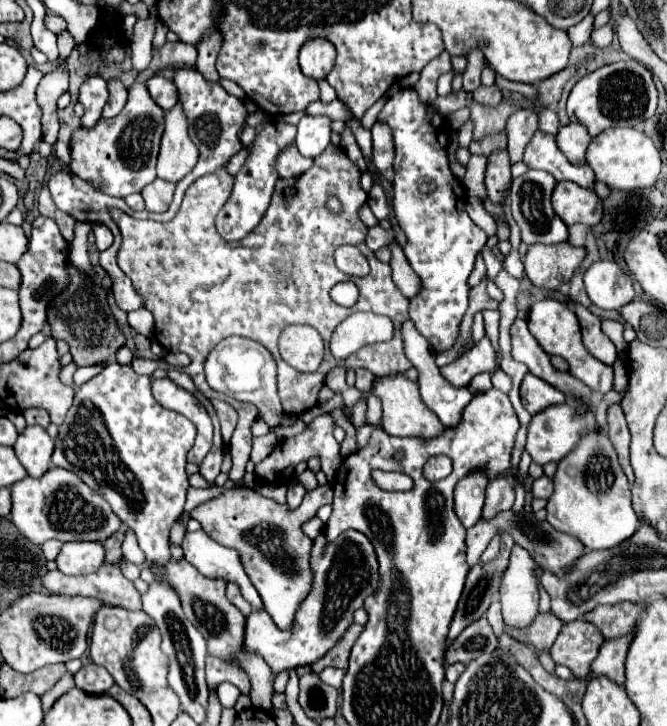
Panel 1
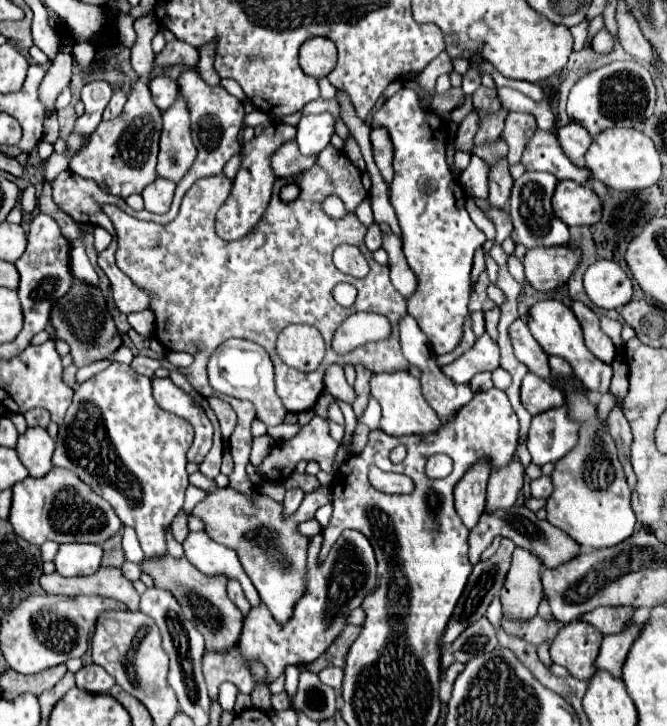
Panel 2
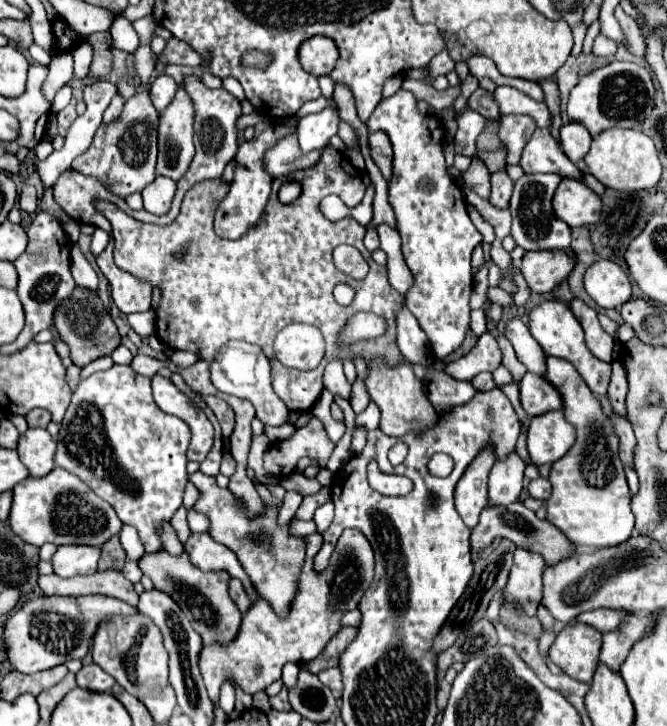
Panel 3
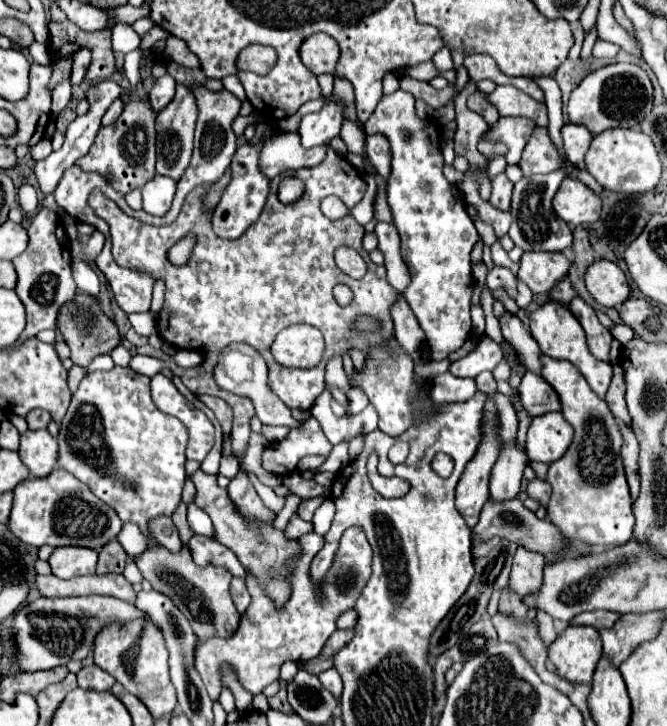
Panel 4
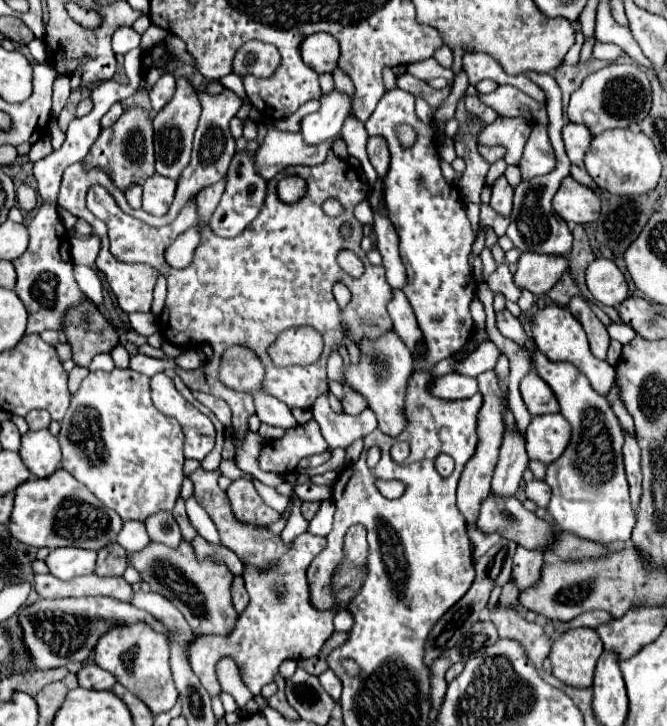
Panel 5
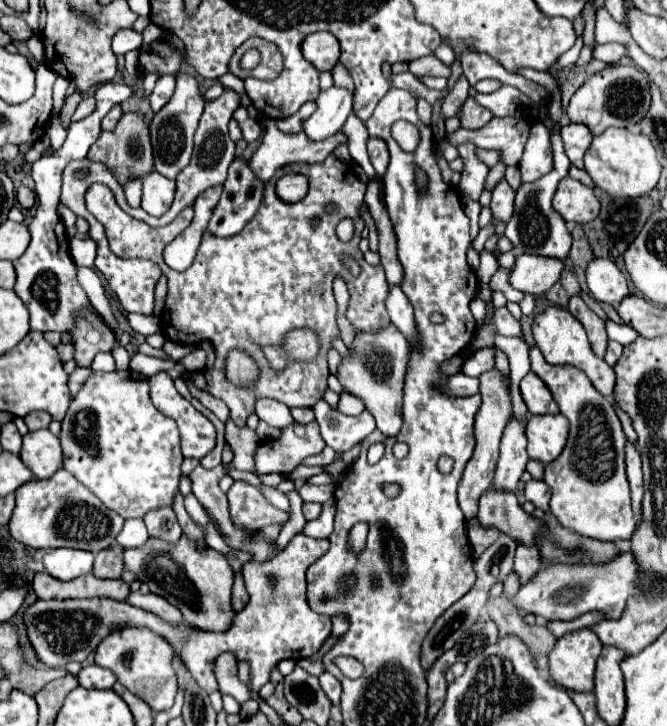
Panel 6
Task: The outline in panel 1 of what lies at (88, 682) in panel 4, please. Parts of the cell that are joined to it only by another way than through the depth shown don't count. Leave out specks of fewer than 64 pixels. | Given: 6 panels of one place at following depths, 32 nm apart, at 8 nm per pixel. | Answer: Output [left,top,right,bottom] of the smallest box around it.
[74,664,114,694]

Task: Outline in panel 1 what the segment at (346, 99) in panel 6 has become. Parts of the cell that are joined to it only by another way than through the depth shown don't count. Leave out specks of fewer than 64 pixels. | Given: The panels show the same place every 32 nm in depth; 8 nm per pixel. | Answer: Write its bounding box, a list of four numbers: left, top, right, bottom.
[296,116,330,158]

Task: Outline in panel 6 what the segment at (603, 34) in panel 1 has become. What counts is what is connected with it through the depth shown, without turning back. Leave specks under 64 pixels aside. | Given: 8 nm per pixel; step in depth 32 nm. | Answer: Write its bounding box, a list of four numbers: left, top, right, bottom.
[594,44,626,64]

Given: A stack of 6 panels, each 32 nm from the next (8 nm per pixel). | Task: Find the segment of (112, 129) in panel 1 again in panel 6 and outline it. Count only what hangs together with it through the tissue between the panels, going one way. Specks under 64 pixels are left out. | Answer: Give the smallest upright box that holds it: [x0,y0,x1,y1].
[88,112,154,186]

